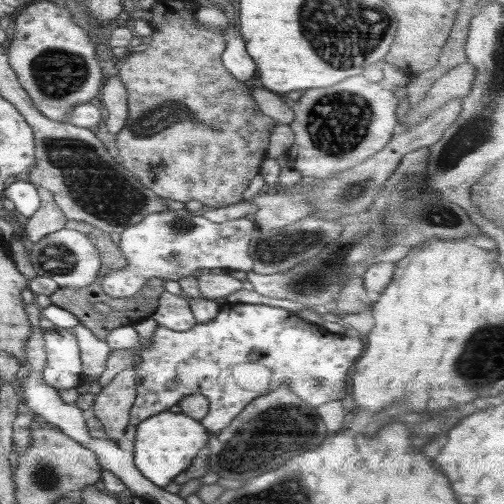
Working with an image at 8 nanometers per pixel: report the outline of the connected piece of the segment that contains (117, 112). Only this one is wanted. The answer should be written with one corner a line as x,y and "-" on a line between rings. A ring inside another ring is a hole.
118,75
108,77
100,90
102,108
108,112
104,128
111,134
118,133
128,119
128,92

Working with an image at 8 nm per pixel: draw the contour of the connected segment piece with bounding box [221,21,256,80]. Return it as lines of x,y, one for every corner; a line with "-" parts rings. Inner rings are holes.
232,21
232,24
222,33
226,37
226,48
221,56
224,68
238,80
250,80
256,72
256,64
252,62
252,58
244,50
245,40
240,38
240,30
236,30
236,24

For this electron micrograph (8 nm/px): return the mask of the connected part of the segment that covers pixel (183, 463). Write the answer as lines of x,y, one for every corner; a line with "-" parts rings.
162,411
142,419
136,425
133,461
144,477
155,485
164,487
192,464
200,450
206,448
208,438
210,432
200,421
184,413

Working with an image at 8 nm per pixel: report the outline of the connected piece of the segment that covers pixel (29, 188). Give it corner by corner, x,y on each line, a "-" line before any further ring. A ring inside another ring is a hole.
25,178
11,179
3,190
2,197
13,202
15,210
29,219
40,207
37,185

